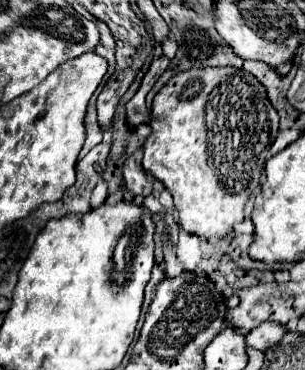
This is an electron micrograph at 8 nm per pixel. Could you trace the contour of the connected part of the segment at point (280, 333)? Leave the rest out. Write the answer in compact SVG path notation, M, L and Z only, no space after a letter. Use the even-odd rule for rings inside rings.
M265 321L265 323L261 323L257 329L253 329L253 331L247 335L247 345L249 345L249 347L255 347L255 349L259 349L259 351L267 351L269 347L277 345L277 343L285 337L287 331L289 331L289 329L287 329L285 325L281 325L281 323Z

